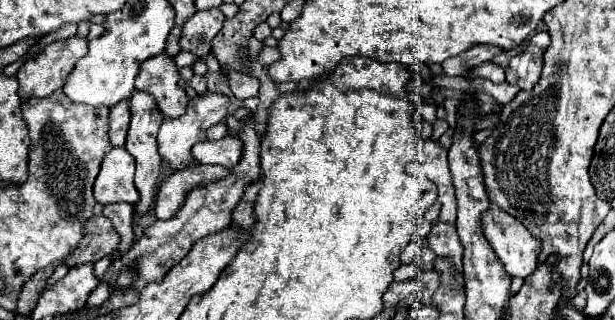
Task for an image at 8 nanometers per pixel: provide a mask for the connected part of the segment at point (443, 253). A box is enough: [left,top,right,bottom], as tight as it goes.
[429,222,463,272]

